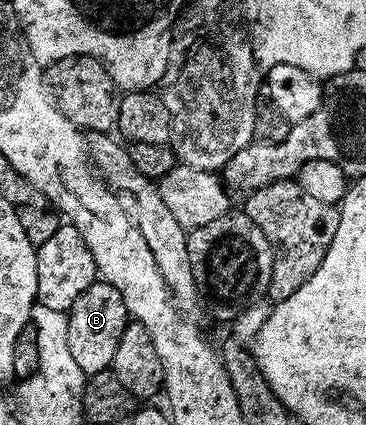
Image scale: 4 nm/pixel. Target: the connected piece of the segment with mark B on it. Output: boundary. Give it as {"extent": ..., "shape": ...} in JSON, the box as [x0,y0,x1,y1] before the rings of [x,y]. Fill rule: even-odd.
{"extent":[67,282,130,377],"shape":[[[103,282],[91,284],[74,302],[72,311],[67,313],[69,320],[69,346],[71,354],[86,377],[99,372],[107,372],[112,367],[112,359],[118,350],[118,342],[122,342],[122,334],[130,322],[126,302],[122,302],[122,294],[114,290],[114,286]]]}

